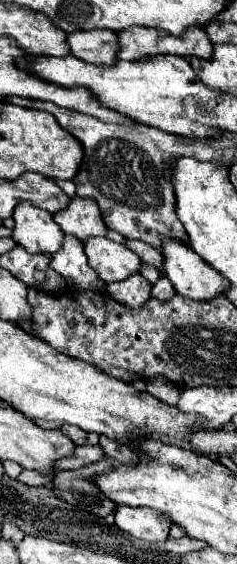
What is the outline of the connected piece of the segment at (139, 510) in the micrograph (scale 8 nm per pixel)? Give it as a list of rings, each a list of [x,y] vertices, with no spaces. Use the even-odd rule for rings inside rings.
[[[117,505],[115,523],[121,531],[149,543],[165,541],[169,537],[171,527],[165,515],[159,515],[157,511],[151,511],[147,507],[127,507],[127,505]]]

